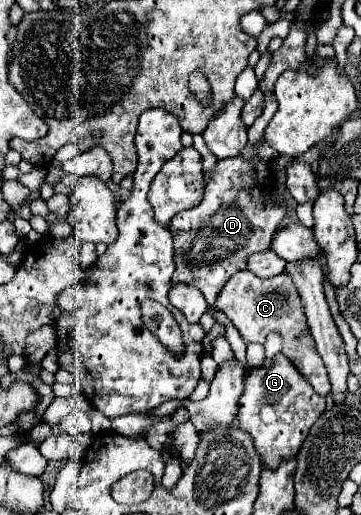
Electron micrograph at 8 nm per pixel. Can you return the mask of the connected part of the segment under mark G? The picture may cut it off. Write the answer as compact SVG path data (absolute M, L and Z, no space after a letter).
M277 353L265 359L259 367L251 367L245 377L245 389L239 399L237 421L241 429L251 433L261 461L271 469L277 467L281 459L293 457L307 437L309 427L325 411L325 399L315 393L315 389L299 375L295 365Z

